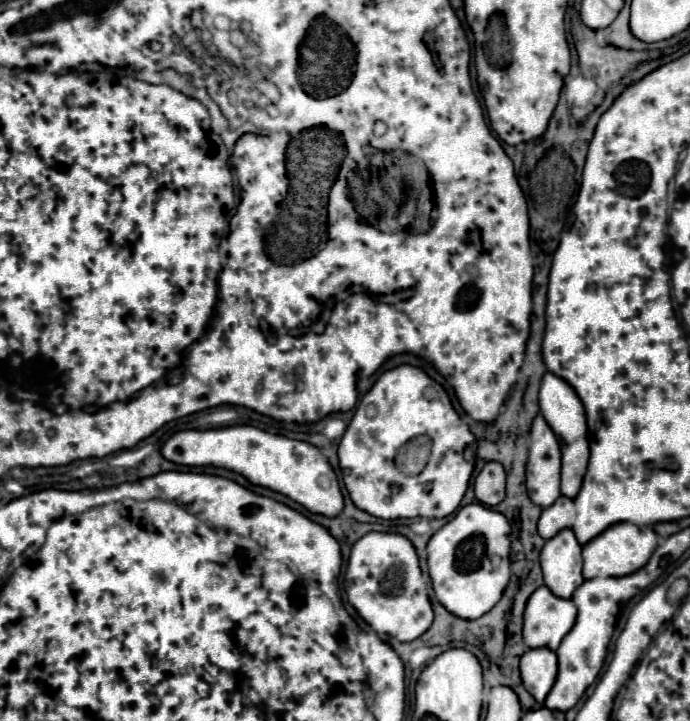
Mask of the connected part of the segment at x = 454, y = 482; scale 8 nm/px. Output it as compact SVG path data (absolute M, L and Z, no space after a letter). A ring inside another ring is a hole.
M400 365L382 373L362 397L338 445L338 459L348 495L358 509L378 519L436 519L458 509L474 471L476 443L468 425L452 409L446 391L418 367ZM416 433L432 437L432 473L404 477L394 467L396 447L416 439Z

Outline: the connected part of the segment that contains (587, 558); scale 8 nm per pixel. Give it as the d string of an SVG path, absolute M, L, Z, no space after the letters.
M616 523L582 547L584 577L586 579L622 577L634 573L636 569L642 569L648 563L656 545L658 545L658 537L652 527L640 527L634 523Z

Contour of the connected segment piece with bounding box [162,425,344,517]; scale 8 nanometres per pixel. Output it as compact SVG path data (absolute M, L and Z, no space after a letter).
M236 425L224 429L206 429L206 431L180 431L172 435L164 447L162 455L178 465L188 467L224 467L234 473L244 475L252 485L268 487L276 493L290 497L292 501L306 507L310 513L324 517L338 517L344 501L336 473L332 471L328 459L310 443L286 439L282 435L272 435L250 425Z

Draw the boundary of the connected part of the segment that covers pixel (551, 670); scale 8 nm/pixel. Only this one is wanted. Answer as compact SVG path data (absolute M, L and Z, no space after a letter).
M528 649L520 657L520 673L526 691L544 705L548 691L556 681L556 653L550 649Z

